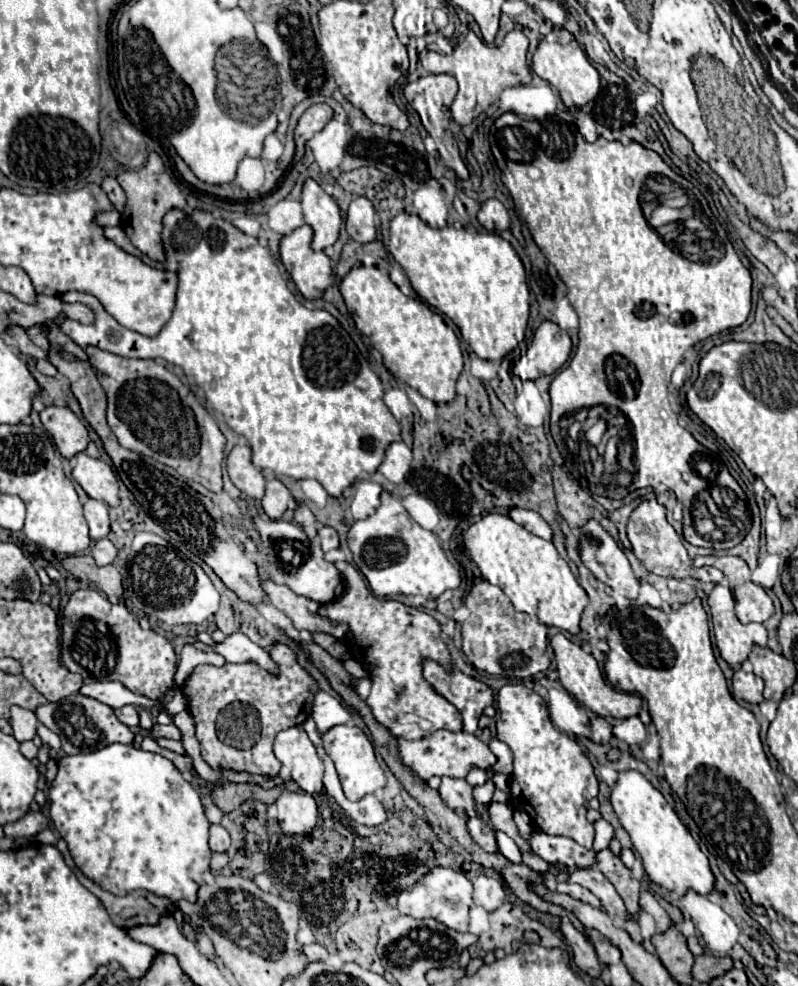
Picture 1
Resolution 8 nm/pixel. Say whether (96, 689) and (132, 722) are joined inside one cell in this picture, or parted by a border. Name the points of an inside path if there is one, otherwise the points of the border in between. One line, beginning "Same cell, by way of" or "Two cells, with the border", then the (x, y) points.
Two cells, with the border (115, 710), (119, 709), (120, 707), (124, 707), (124, 705), (131, 704), (139, 707)

